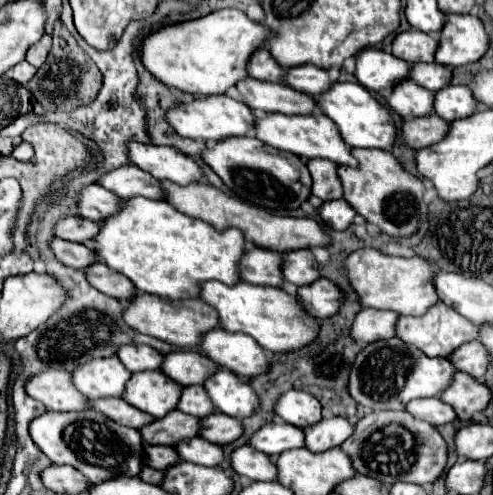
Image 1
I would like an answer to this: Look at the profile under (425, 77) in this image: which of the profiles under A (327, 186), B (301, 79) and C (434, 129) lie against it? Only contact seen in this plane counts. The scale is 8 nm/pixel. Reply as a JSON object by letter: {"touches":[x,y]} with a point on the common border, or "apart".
{"A":"apart","B":"apart","C":"apart"}

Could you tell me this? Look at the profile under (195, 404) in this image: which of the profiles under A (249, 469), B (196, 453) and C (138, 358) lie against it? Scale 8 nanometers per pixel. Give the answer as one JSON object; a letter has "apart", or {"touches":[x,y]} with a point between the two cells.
{"A":"apart","B":"apart","C":"apart"}

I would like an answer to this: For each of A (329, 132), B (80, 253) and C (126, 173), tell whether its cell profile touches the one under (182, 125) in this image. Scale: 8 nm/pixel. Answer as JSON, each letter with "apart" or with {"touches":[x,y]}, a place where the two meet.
{"A":{"touches":[253,124]},"B":"apart","C":"apart"}

